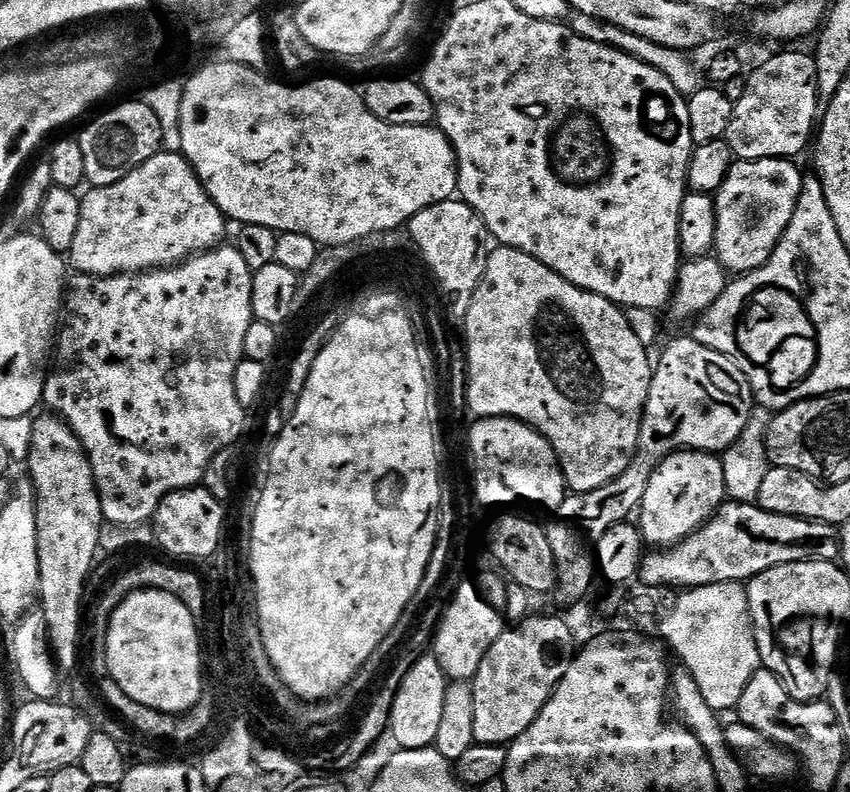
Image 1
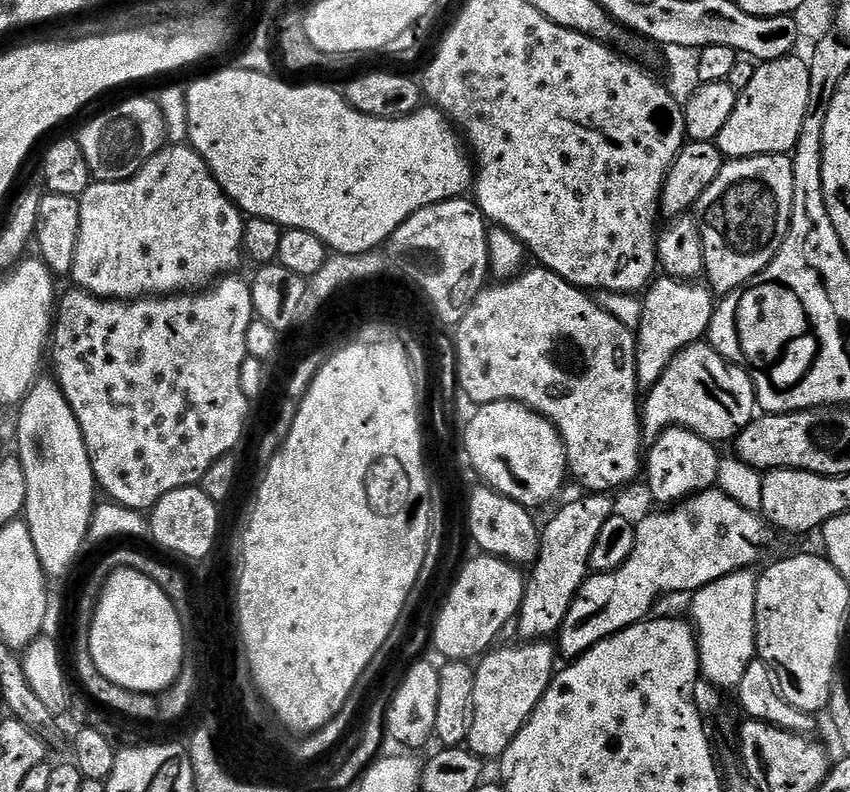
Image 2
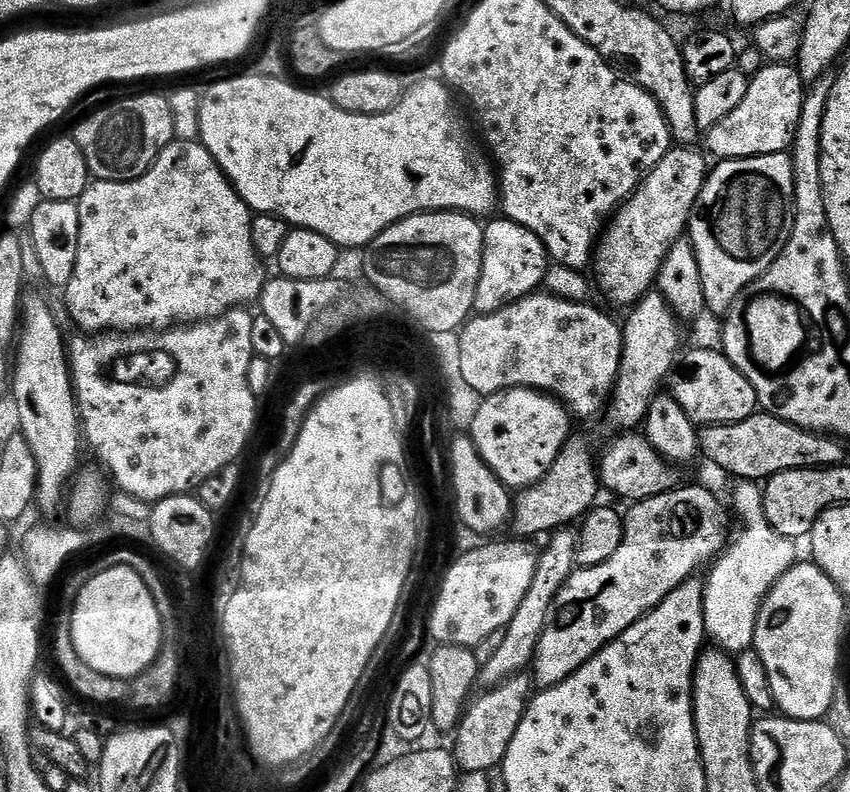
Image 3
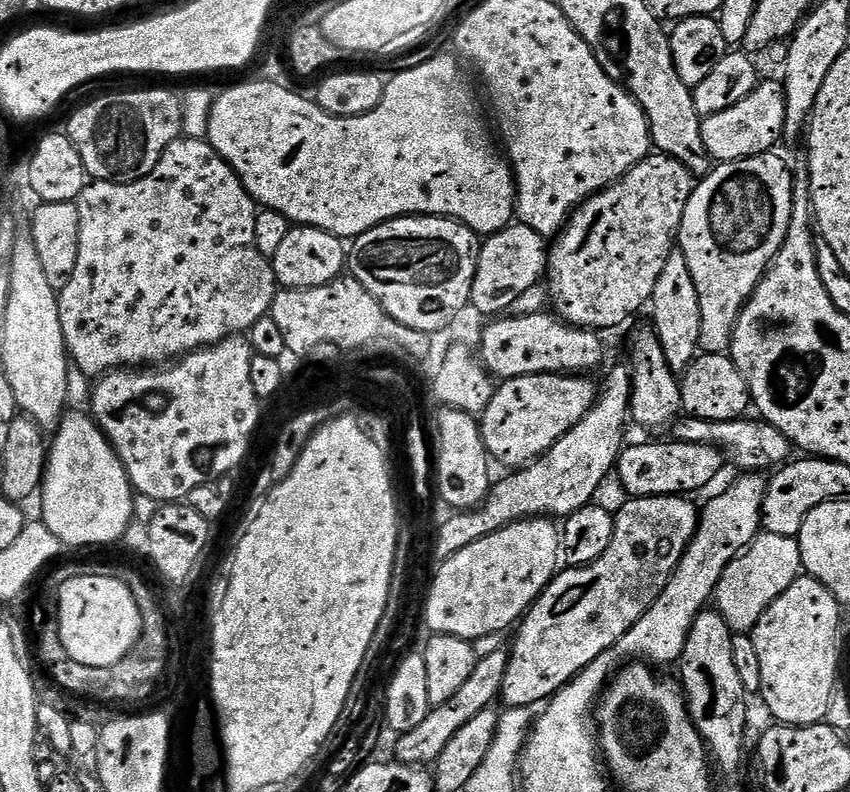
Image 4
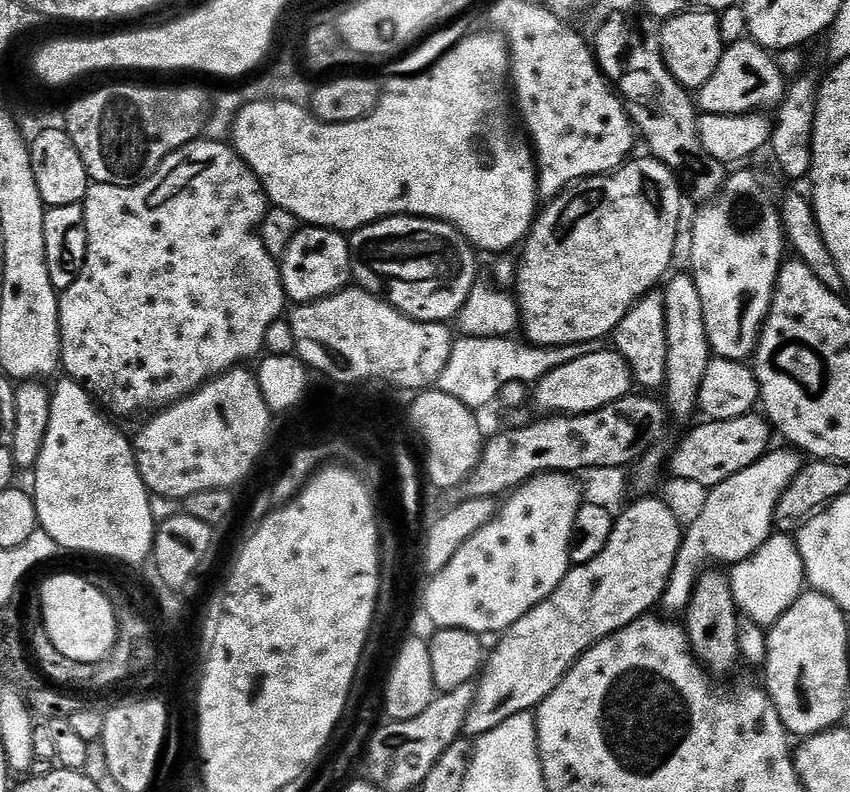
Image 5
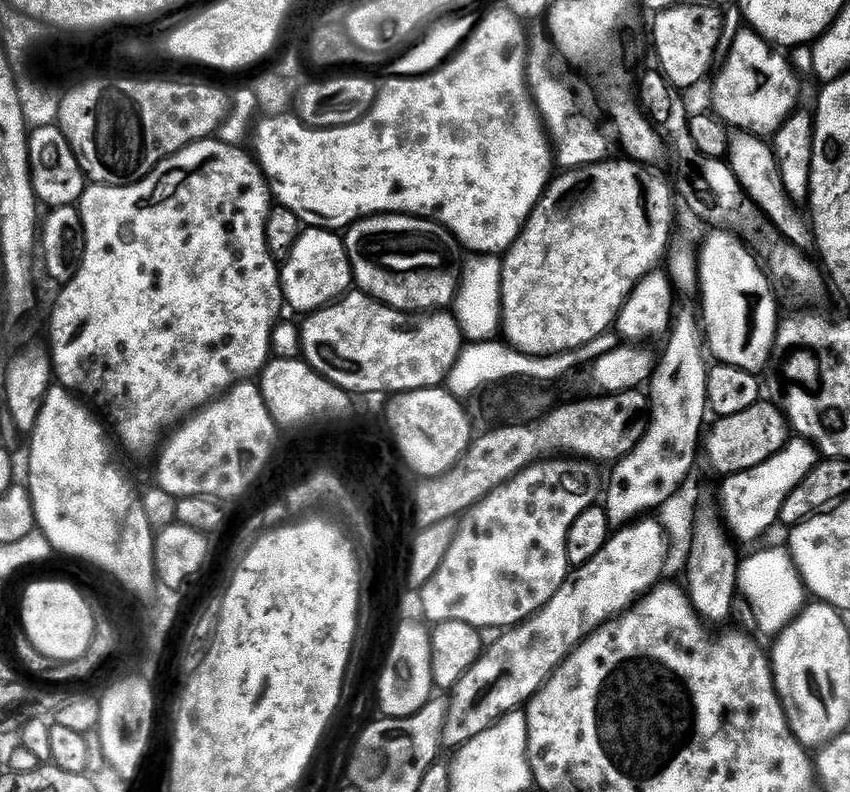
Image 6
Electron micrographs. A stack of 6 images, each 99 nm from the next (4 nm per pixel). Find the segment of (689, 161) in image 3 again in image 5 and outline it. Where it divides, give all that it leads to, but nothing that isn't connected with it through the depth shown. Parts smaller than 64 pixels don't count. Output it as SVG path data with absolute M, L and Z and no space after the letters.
M655 158L636 159L629 159L627 164L617 168L614 172L609 172L607 176L591 176L585 180L574 182L569 188L562 189L557 196L551 197L545 203L548 204L545 208L543 205L539 209L536 219L532 222L532 228L523 241L524 253L518 256L514 281L514 289L516 288L514 299L520 308L519 323L522 325L522 332L524 330L525 337L523 336L523 339L529 345L536 345L540 348L556 348L566 347L567 344L590 342L591 340L603 341L607 338L606 336L611 337L615 333L618 322L622 322L622 318L626 318L629 310L669 275L670 269L673 267L672 256L678 251L676 235L680 232L682 189L679 180L661 160Z

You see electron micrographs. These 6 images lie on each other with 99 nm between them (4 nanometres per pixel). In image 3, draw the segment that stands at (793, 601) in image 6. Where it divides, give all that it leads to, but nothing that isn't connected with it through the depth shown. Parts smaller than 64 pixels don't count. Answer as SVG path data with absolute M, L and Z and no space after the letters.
M740 482L735 486L737 488L732 492L732 500L736 503L736 512L740 515L741 522L744 523L744 533L727 545L726 553L711 565L712 573L704 580L704 631L715 647L729 654L747 652L753 647L758 614L764 599L768 597L773 586L798 562L797 541L778 534L778 530L774 530L766 522L763 491L752 482Z

